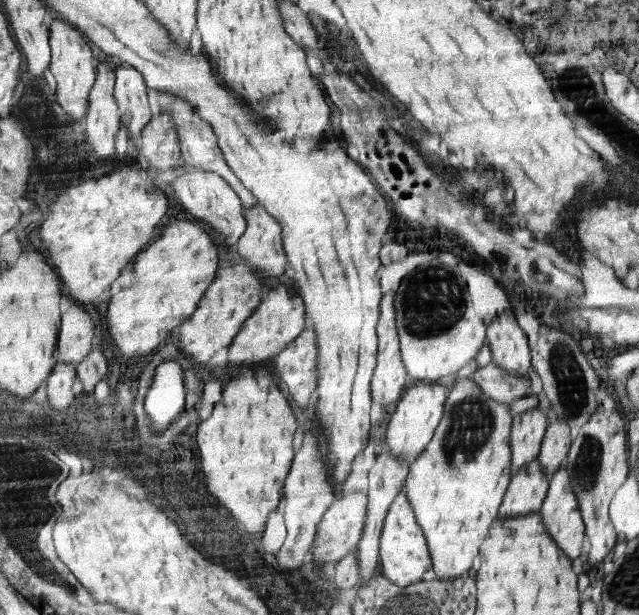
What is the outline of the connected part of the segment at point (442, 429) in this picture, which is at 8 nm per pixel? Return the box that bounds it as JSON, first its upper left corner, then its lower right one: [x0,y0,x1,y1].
[405,376,513,581]

